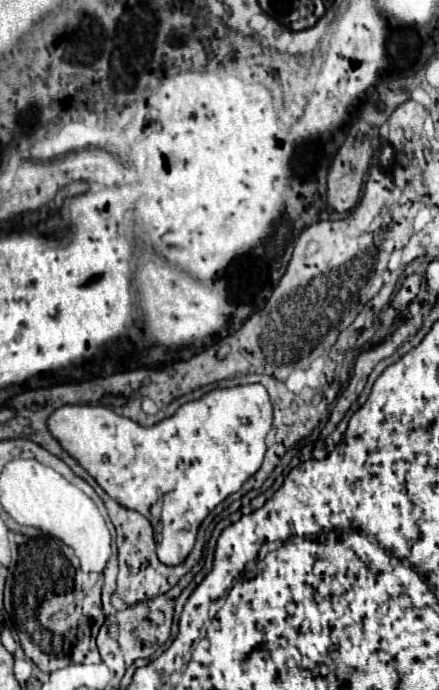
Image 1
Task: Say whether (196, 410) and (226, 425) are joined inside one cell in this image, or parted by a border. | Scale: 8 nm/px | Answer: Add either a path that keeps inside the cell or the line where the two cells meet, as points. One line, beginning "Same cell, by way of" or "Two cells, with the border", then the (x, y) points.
Same cell, by way of (209, 425)

